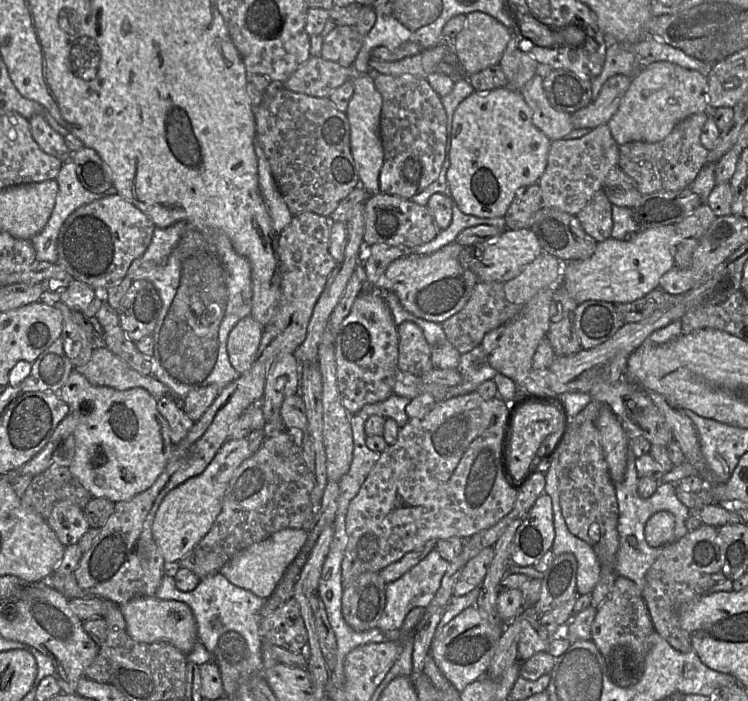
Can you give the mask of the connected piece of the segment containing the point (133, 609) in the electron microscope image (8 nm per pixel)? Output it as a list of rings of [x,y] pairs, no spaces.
[[[156,596],[134,598],[119,605],[126,621],[128,635],[140,643],[167,642],[184,655],[190,653],[198,640],[197,624],[191,608],[180,601],[160,600]]]

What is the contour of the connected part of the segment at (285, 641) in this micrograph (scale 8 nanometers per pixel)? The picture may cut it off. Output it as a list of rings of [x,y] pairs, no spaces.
[[[292,597],[276,610],[261,618],[259,635],[265,643],[271,643],[293,653],[299,653],[307,643],[307,631],[297,601]]]

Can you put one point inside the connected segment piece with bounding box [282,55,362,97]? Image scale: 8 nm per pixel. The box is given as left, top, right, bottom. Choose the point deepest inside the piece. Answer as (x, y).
(318, 77)

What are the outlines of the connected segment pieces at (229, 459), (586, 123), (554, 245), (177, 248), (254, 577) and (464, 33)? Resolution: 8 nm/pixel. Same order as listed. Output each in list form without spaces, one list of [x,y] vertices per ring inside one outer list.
[[[246,437],[226,440],[202,473],[167,493],[159,505],[152,525],[153,538],[165,562],[179,562],[207,534],[221,512],[224,494],[233,473],[253,454]]]
[[[616,74],[608,78],[595,100],[571,114],[573,128],[593,129],[599,125],[607,124],[617,111],[631,81],[632,77],[623,74]]]
[[[541,207],[530,229],[537,236],[542,250],[560,261],[588,259],[598,244],[585,232],[575,215],[555,208]]]
[[[179,221],[167,228],[155,227],[149,247],[140,258],[135,259],[131,263],[126,276],[128,276],[132,281],[147,280],[152,283],[158,291],[161,299],[161,310],[155,329],[152,333],[154,345],[154,353],[151,357],[152,375],[160,382],[165,384],[170,389],[172,395],[178,399],[179,402],[194,389],[198,389],[210,384],[215,384],[218,386],[220,391],[220,389],[233,382],[240,376],[240,373],[233,368],[229,361],[227,353],[227,339],[232,328],[241,319],[251,314],[253,296],[251,265],[246,258],[239,255],[234,250],[229,238],[224,233],[221,231],[198,231],[191,223],[187,221]]]
[[[285,528],[266,539],[235,554],[219,571],[232,584],[267,599],[282,579],[307,540],[307,532],[301,528]]]
[[[479,11],[466,15],[463,29],[453,40],[467,76],[498,64],[511,39],[511,31],[494,17]]]

